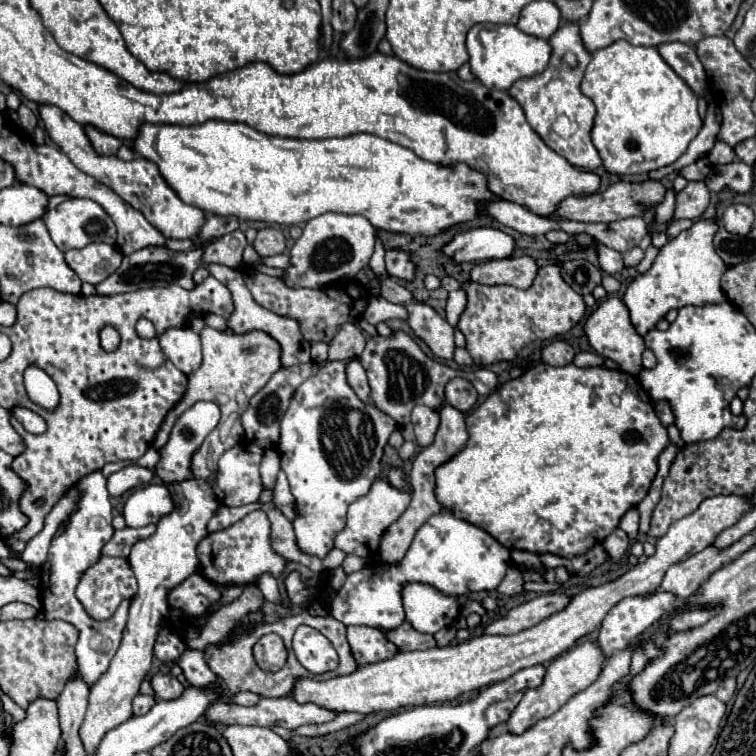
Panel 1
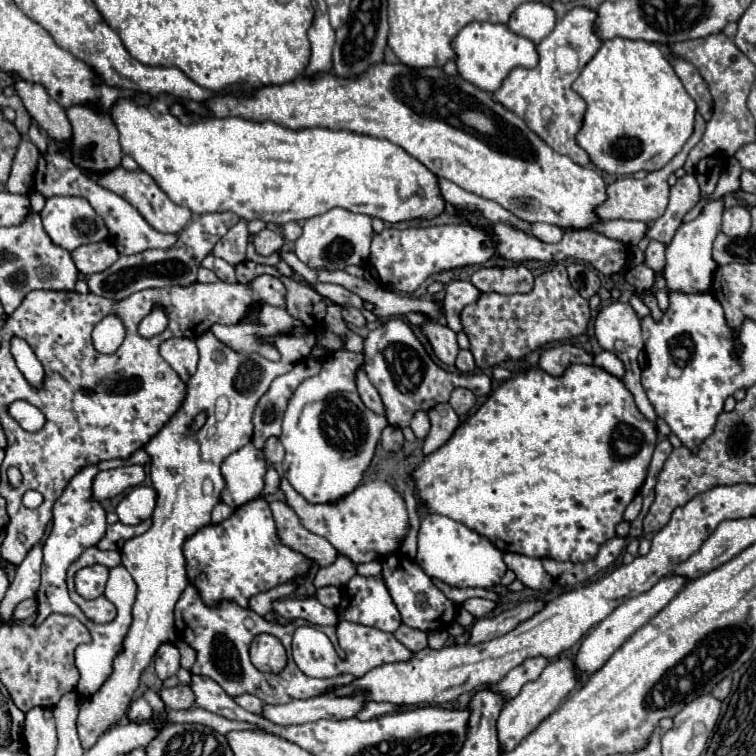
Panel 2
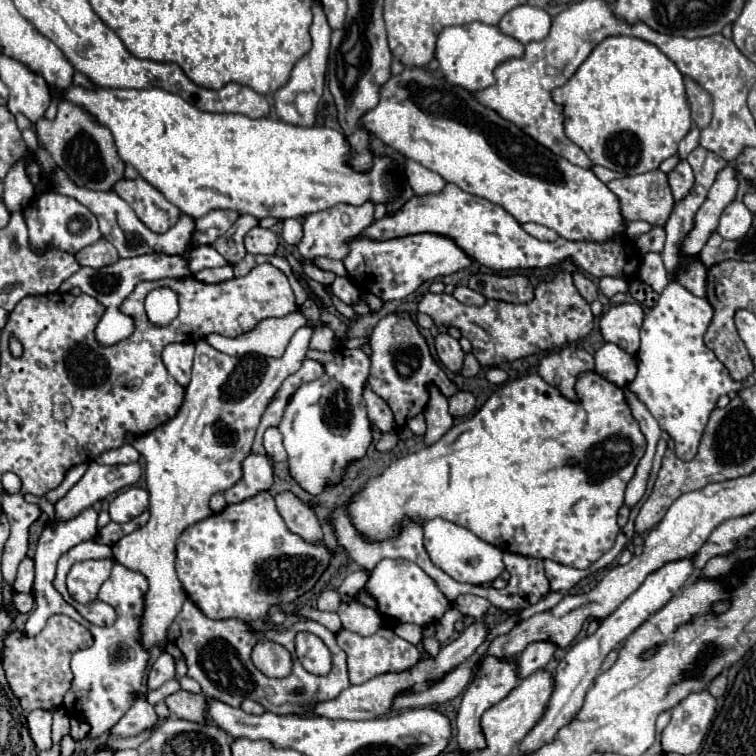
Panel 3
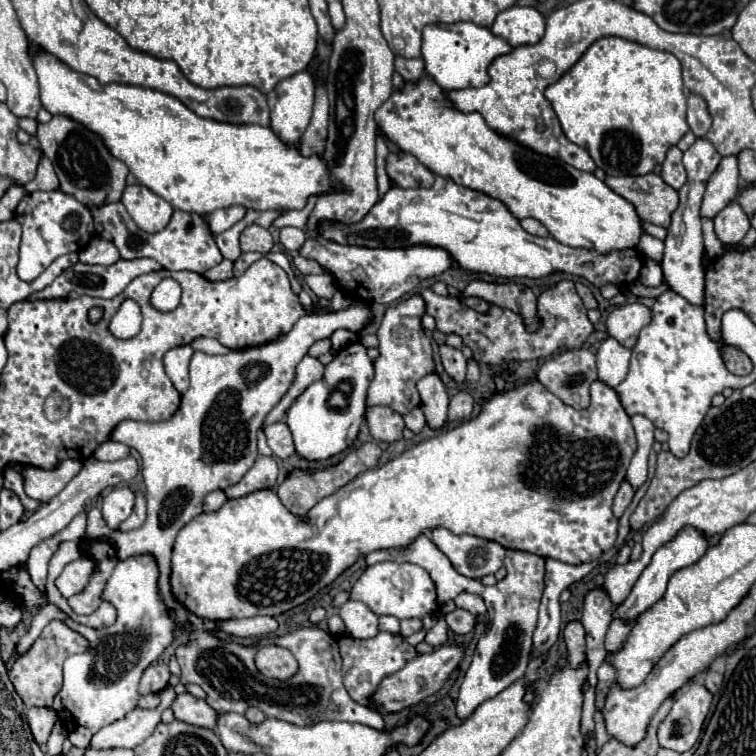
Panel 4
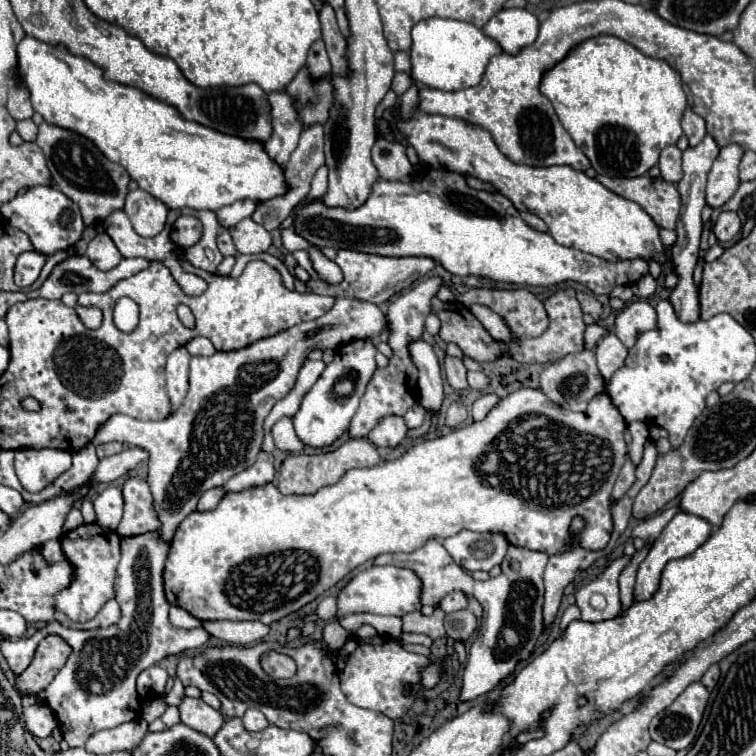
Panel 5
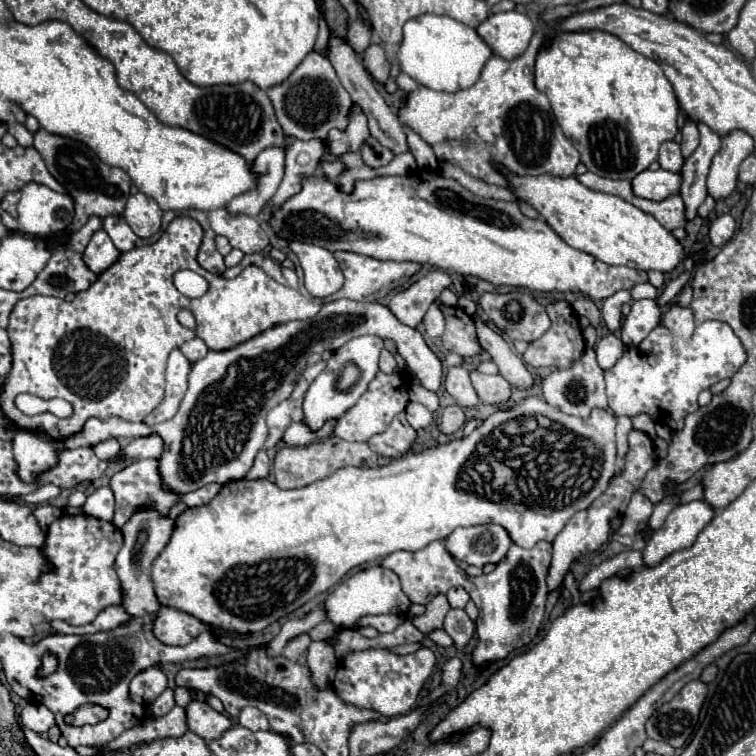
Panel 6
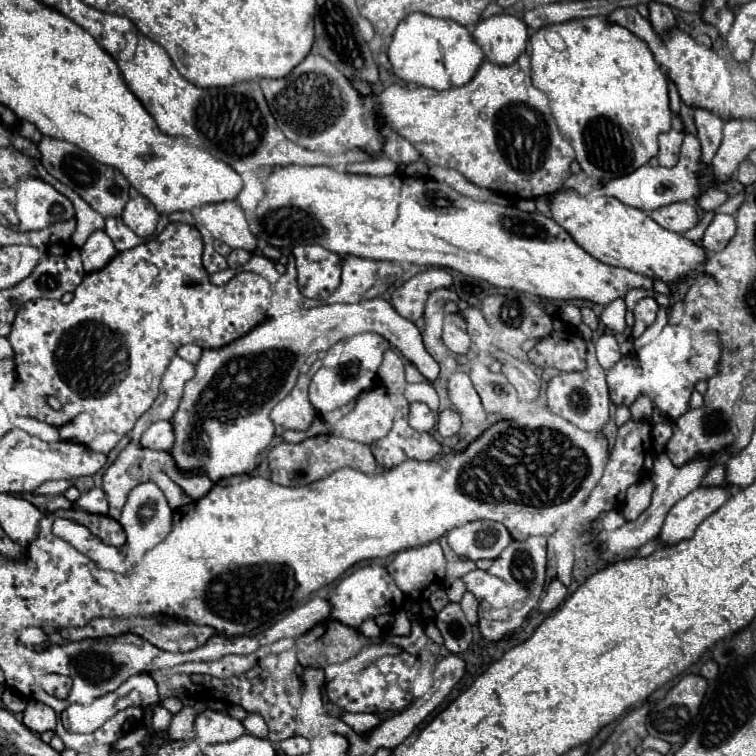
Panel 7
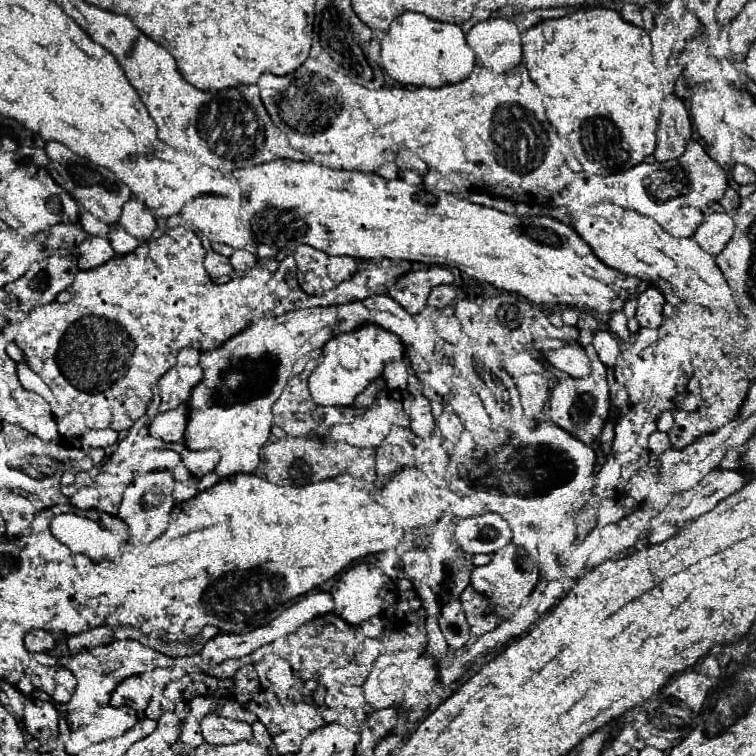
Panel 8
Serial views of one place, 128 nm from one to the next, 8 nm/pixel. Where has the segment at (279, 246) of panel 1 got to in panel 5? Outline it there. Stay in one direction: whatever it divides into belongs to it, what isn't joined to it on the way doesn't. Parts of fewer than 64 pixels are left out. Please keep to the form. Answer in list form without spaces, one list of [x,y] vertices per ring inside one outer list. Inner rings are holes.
[[[252,216],[244,218],[240,224],[228,228],[228,230],[230,230],[240,254],[260,254],[260,252],[266,252],[272,244],[270,232],[264,226],[256,224],[252,220]]]

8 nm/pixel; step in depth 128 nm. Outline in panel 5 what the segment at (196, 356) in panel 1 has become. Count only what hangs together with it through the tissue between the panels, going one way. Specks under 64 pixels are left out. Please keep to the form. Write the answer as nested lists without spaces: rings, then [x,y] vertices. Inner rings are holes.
[[[184,346],[176,348],[166,362],[166,386],[174,410],[182,404],[188,392],[188,362],[190,362],[190,352]]]

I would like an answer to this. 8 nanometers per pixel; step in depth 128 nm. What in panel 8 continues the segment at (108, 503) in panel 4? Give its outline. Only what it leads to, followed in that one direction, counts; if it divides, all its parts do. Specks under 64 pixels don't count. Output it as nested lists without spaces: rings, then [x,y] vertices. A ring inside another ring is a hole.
[[[78,488],[78,492],[72,496],[72,504],[80,510],[98,508],[98,492],[94,488]]]

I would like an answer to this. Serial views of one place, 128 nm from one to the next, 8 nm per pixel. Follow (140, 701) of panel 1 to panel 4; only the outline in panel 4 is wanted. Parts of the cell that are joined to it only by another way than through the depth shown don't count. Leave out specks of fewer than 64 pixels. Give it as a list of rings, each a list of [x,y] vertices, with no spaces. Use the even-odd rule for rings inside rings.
[[[136,706],[122,720],[108,724],[100,732],[96,732],[90,748],[96,748],[96,750],[134,748],[136,744],[142,744],[154,732],[158,724],[160,724],[158,708],[144,710]]]

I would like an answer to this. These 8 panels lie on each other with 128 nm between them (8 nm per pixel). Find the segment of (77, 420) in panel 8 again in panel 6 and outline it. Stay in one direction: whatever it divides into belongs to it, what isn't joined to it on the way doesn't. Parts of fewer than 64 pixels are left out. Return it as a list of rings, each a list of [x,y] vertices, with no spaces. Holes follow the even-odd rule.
[[[342,298],[326,302],[322,310],[310,320],[280,324],[230,350],[210,350],[202,360],[192,364],[188,392],[172,420],[150,426],[144,422],[128,422],[118,416],[108,420],[92,418],[84,426],[84,432],[70,436],[64,440],[64,444],[66,448],[80,448],[96,446],[98,442],[110,438],[148,438],[156,434],[164,442],[164,452],[158,460],[158,472],[162,484],[170,492],[184,496],[212,482],[226,484],[240,480],[252,468],[258,450],[266,442],[266,414],[292,394],[298,378],[306,368],[308,356],[324,350],[334,352],[348,340],[364,334],[394,340],[398,354],[406,360],[410,372],[420,380],[420,384],[430,392],[440,388],[442,362],[426,346],[418,330],[400,324],[384,304],[354,302]]]

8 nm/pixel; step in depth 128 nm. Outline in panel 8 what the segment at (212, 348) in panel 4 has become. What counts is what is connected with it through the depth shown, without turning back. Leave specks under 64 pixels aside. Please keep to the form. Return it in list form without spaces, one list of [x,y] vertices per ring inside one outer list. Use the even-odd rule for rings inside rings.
[[[184,348],[184,350],[178,354],[178,364],[196,366],[196,364],[198,364],[198,356],[200,356],[200,352],[198,352],[196,348]]]

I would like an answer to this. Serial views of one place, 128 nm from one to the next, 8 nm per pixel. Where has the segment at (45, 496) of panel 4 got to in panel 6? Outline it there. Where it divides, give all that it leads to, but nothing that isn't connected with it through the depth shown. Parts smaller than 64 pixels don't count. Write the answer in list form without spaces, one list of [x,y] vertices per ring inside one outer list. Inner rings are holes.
[[[16,432],[12,438],[14,460],[18,464],[18,476],[22,482],[34,482],[38,474],[54,468],[58,456],[66,450],[64,442],[46,442],[32,432]]]

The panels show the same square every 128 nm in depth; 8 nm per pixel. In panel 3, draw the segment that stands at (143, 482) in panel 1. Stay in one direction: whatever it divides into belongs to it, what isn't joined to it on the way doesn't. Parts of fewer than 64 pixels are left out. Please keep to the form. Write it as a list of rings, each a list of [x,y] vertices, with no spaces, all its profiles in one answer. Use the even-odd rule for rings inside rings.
[[[92,462],[82,480],[56,504],[56,518],[68,520],[80,514],[84,508],[90,508],[94,502],[136,484],[140,476],[142,470],[138,462],[124,466],[100,466]]]

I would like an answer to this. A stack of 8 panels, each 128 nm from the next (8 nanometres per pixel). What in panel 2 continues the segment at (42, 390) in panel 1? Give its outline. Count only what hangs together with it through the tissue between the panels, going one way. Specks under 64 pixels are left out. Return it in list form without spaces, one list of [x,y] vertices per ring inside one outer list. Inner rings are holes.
[[[14,338],[12,340],[12,356],[20,368],[20,372],[24,374],[24,378],[28,380],[28,384],[36,390],[40,390],[44,386],[44,368],[42,364],[38,362],[36,354],[32,352],[32,348],[20,340],[20,338]]]

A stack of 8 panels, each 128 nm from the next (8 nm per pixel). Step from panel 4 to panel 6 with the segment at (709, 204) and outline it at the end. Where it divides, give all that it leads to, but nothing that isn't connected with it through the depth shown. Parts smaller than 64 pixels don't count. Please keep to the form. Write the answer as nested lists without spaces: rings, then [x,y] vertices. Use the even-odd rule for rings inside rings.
[[[740,130],[730,132],[722,138],[722,148],[712,160],[708,174],[708,194],[714,200],[728,198],[738,182],[740,162],[754,152],[754,140]]]

